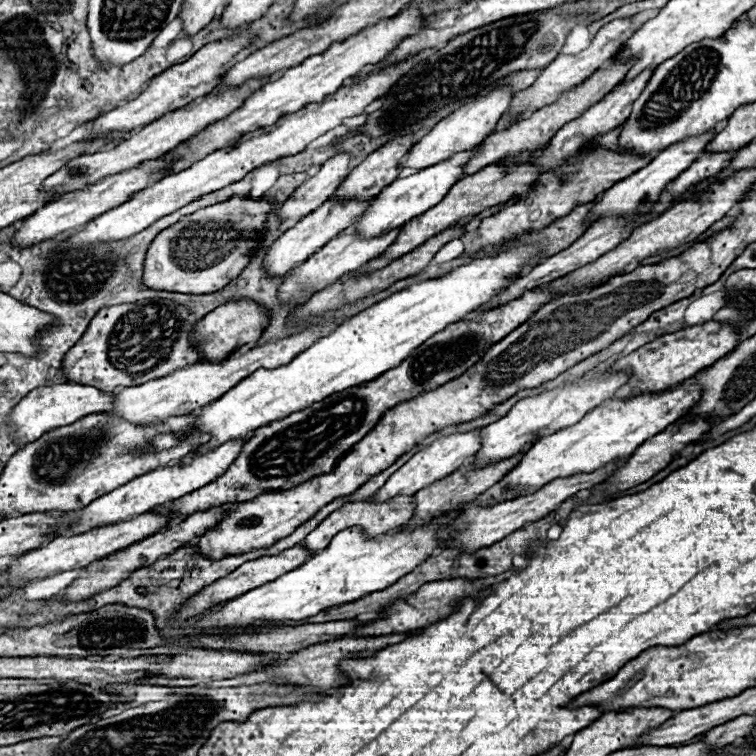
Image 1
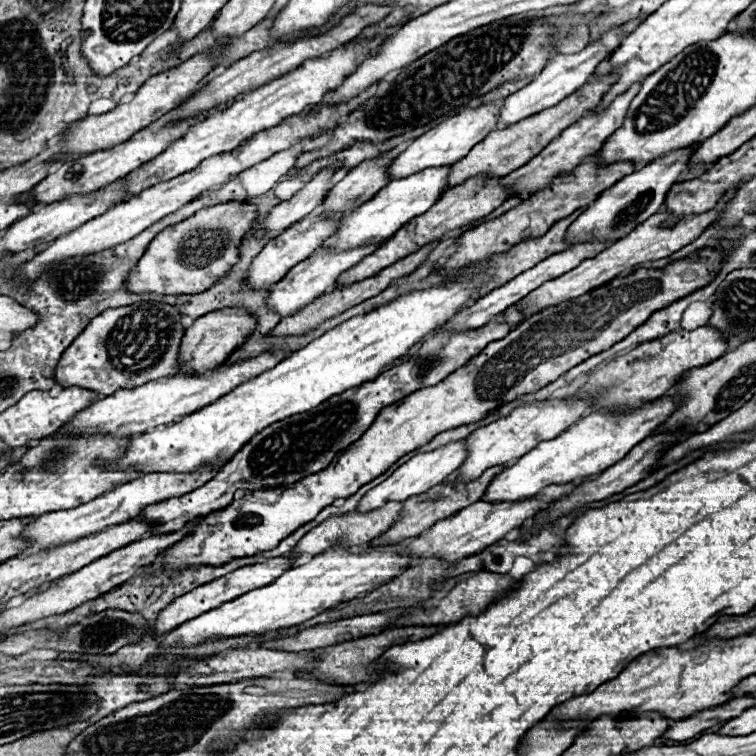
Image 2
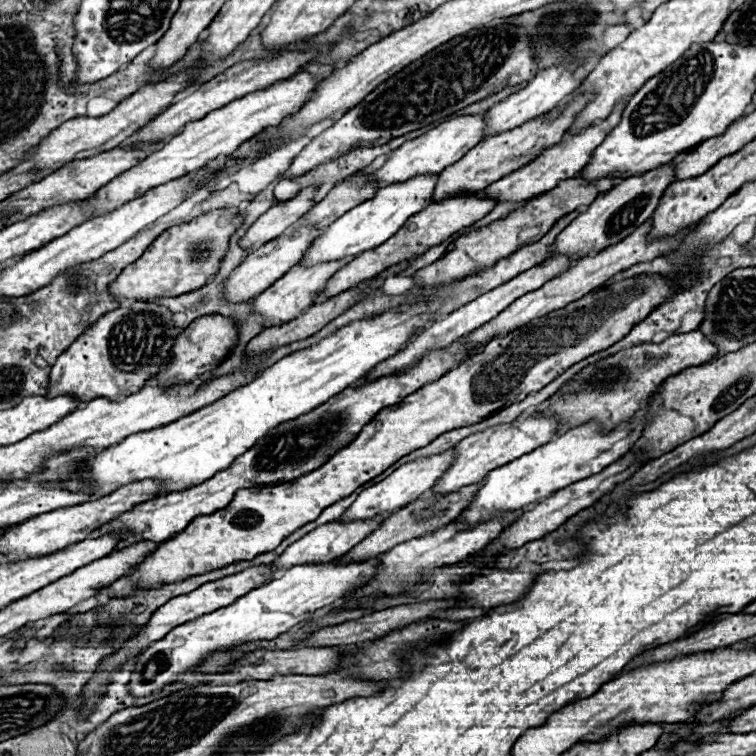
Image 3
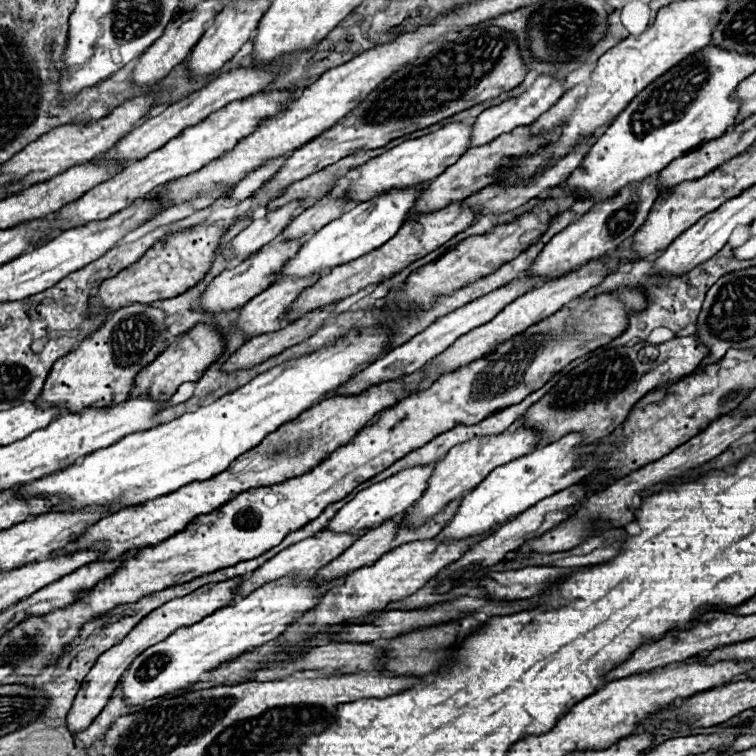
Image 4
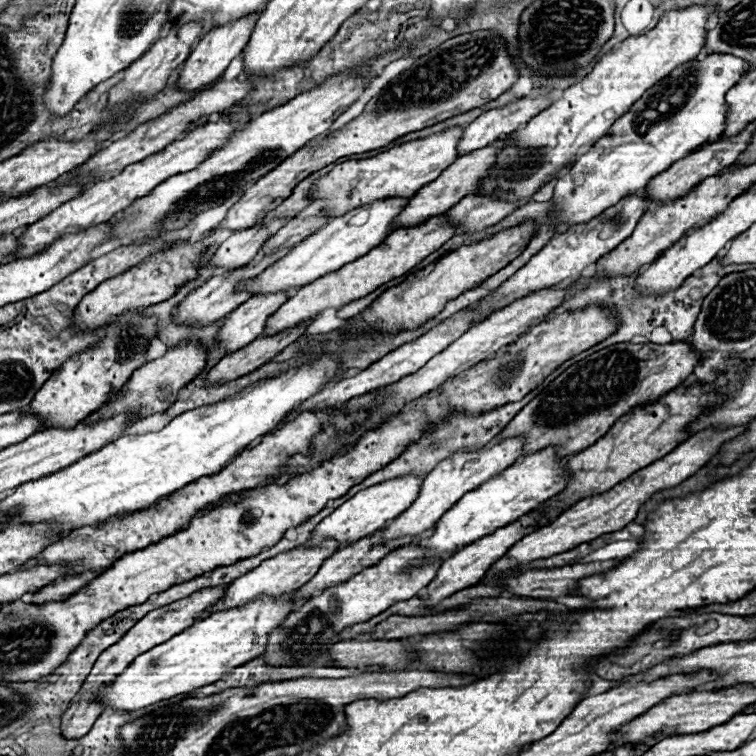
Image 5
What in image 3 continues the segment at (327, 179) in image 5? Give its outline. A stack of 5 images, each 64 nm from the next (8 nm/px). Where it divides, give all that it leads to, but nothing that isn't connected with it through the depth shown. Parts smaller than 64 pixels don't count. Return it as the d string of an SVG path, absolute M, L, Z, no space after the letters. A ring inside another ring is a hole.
M468 114L468 116L452 118L432 128L430 132L410 142L404 142L398 150L394 150L394 154L386 160L386 164L376 172L372 172L370 176L376 178L378 184L390 184L390 180L408 180L410 176L416 176L422 172L442 172L446 166L458 162L470 148L474 148L484 138L486 120L482 116L484 114Z

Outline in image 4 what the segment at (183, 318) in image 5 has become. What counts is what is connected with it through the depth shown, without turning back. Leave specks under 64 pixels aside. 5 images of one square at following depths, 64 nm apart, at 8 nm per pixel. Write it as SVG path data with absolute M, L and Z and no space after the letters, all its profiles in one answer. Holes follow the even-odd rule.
M282 240L282 242L266 244L256 254L252 254L244 262L240 262L238 266L224 270L218 278L214 278L214 284L210 284L210 288L204 292L204 296L200 298L200 304L212 312L240 308L242 304L246 304L246 300L252 300L254 296L258 296L258 292L262 292L262 288L268 288L272 284L276 274L282 272L284 264L298 254L300 246L302 246L302 240Z

